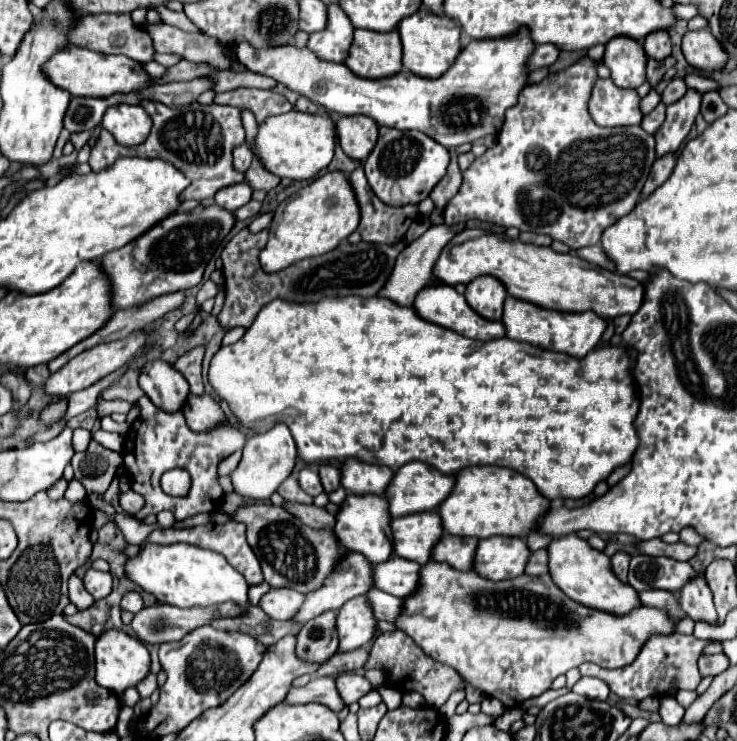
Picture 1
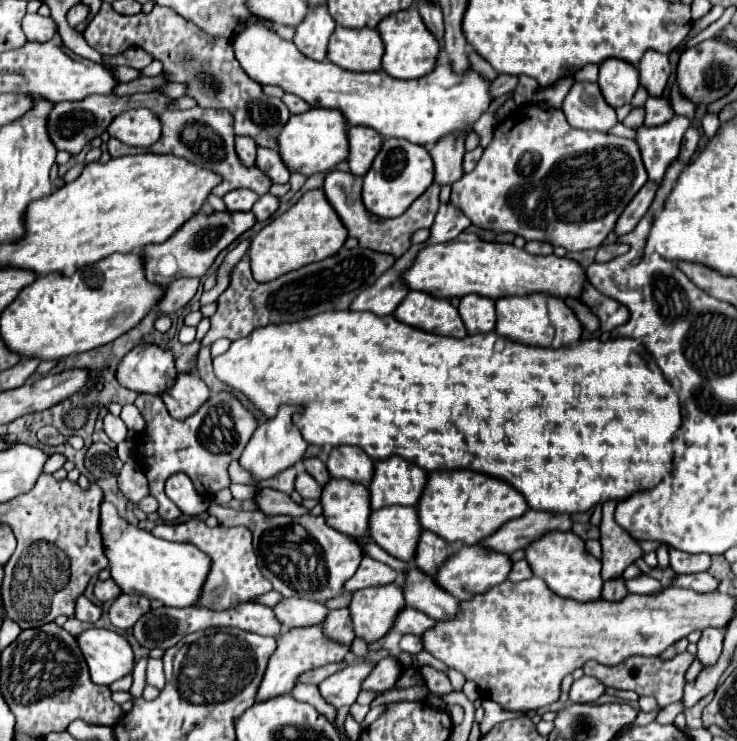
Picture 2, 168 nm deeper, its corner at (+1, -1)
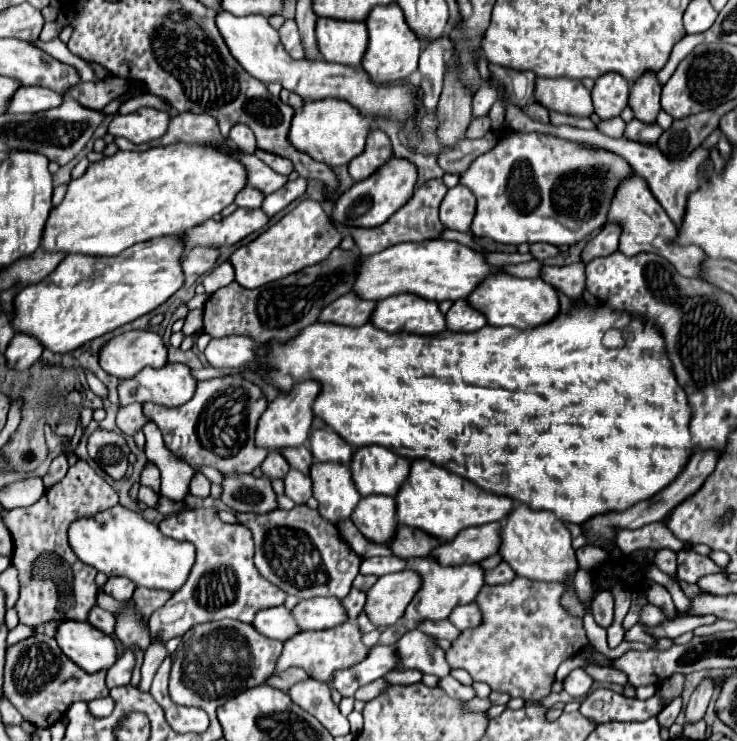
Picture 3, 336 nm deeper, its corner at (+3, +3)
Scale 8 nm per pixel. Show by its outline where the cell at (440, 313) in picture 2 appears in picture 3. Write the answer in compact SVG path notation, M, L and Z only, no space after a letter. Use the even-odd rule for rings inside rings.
M391 296L387 300L381 300L375 310L371 312L369 322L385 332L407 332L407 334L417 334L417 336L431 336L439 334L445 330L445 316L439 312L437 302L431 300L419 300L419 296Z

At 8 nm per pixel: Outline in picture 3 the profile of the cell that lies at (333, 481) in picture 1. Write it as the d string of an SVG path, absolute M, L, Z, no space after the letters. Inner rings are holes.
M299 446L299 448L287 448L287 452L281 452L283 458L291 464L291 468L307 474L311 464L313 464L313 456L309 452L307 446Z

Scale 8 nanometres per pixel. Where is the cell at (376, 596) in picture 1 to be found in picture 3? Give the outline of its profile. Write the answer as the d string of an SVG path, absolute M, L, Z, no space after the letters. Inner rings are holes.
M439 620L439 622L423 622L419 624L419 630L425 632L425 634L431 634L431 636L437 636L437 638L445 638L449 642L457 640L461 630L457 630L449 620Z

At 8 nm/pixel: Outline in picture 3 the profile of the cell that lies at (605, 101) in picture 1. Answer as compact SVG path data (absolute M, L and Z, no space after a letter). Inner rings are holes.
M535 80L535 100L543 104L547 110L589 116L593 114L591 94L579 80Z

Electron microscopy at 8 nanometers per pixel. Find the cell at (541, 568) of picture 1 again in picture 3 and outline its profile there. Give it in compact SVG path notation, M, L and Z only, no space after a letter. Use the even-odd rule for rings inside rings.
M501 562L497 568L485 572L485 584L507 584L513 578L515 578L515 572L505 562Z

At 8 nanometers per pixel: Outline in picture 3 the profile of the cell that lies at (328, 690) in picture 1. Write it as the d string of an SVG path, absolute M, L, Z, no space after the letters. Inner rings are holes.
M375 646L375 648L371 648L367 660L363 660L361 664L357 664L353 668L337 672L331 688L337 688L341 692L341 696L353 696L357 688L383 678L387 672L395 670L397 666L399 666L397 648Z

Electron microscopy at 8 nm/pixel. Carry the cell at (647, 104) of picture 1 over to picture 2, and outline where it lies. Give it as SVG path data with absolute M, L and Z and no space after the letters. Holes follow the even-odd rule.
M639 106L639 108L633 108L633 110L629 112L629 116L623 120L623 124L629 126L629 128L637 128L637 126L643 124L643 120L645 120L645 108Z

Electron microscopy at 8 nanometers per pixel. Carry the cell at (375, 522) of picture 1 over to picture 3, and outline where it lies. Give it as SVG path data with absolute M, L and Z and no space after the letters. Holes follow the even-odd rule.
M313 462L309 478L313 482L313 498L319 502L319 514L323 518L337 524L351 516L361 496L353 486L347 466Z

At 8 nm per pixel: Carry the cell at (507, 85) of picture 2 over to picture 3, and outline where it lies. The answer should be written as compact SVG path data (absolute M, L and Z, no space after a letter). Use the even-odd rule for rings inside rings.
M483 84L483 86L477 90L477 94L473 96L473 116L475 116L475 118L487 116L495 100L497 100L497 90L495 90L493 86Z

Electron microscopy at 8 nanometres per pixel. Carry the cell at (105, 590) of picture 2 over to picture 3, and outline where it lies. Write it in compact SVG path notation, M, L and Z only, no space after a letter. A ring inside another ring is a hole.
M119 576L119 578L109 578L107 580L107 584L105 584L105 592L107 594L111 594L115 600L129 600L131 596L133 596L133 592L135 592L135 582L133 580L127 580L125 576Z

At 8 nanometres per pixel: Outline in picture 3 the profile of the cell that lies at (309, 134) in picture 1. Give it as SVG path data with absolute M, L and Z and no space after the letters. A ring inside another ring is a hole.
M323 98L323 100L307 100L293 116L289 140L295 148L307 152L311 158L325 162L327 166L343 166L349 164L355 156L365 150L365 140L373 128L373 118L363 116L359 108L351 106L345 100Z

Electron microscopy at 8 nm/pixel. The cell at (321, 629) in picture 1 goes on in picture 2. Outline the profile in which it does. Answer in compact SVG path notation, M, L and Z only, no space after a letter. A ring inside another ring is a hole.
M331 610L325 620L321 622L321 630L329 640L339 640L339 644L351 644L355 634L353 634L353 624L349 620L349 610Z

